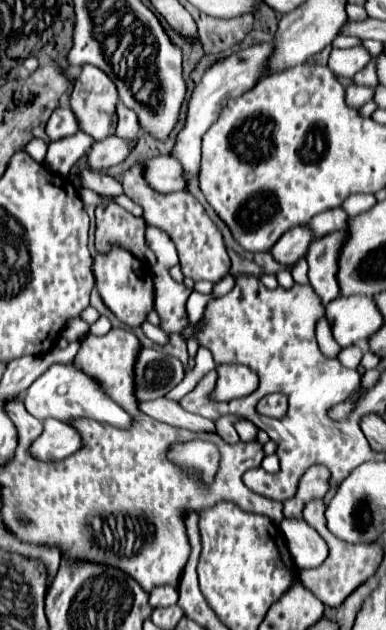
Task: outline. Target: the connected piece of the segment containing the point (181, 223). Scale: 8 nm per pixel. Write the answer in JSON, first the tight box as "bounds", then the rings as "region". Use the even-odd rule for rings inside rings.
{"bounds":[124,161,230,283],"region":[[[138,161],[134,167],[130,167],[124,177],[124,193],[142,205],[144,209],[144,221],[148,225],[154,225],[170,235],[178,249],[180,257],[180,267],[184,277],[190,277],[194,281],[210,281],[216,283],[224,279],[230,271],[230,259],[222,241],[222,233],[218,227],[212,223],[212,219],[206,215],[204,207],[188,193],[188,191],[178,191],[178,193],[158,193],[148,183],[142,179],[142,163]]]}

